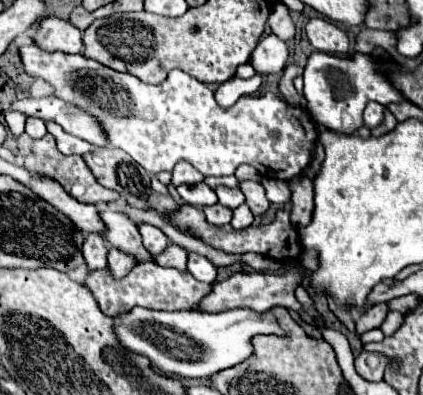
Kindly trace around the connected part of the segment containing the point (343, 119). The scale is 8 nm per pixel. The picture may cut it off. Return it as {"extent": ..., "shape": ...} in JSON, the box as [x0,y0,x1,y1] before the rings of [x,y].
{"extent":[304,53,404,133],"shape":[[[312,53],[308,57],[308,65],[304,69],[304,99],[310,115],[318,125],[324,125],[330,131],[338,133],[356,133],[364,121],[362,121],[362,111],[368,101],[378,101],[386,103],[388,93],[388,103],[402,101],[404,97],[374,69],[374,61],[370,55],[354,53],[352,59],[348,57],[334,57],[328,53]]]}

